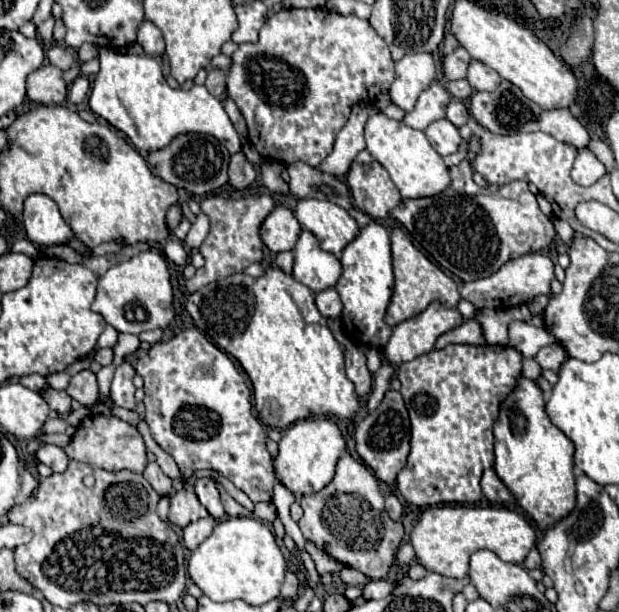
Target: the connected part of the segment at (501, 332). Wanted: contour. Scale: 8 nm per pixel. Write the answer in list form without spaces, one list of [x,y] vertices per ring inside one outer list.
[[[526,304],[508,310],[478,310],[474,316],[484,330],[488,344],[508,344],[508,328],[512,322],[528,322],[530,310]]]

